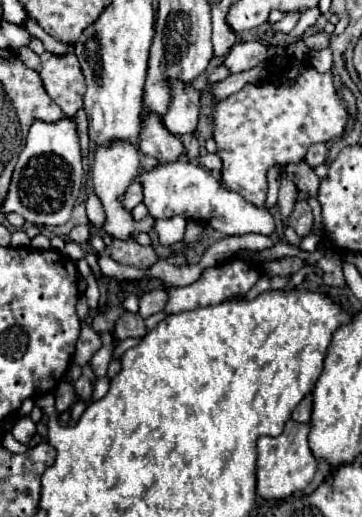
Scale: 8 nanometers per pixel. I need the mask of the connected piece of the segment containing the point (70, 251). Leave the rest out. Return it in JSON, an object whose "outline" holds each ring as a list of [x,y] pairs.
{"outline":[[[66,241],[66,247],[64,247],[62,253],[64,253],[66,257],[70,257],[72,261],[80,261],[80,259],[86,257],[86,249],[84,249],[82,245],[74,243],[74,241]]]}

